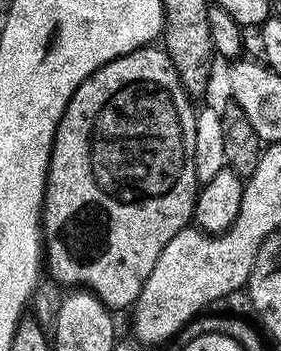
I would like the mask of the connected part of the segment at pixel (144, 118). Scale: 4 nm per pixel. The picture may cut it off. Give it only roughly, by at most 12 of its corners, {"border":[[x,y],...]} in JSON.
{"border":[[168,51],[100,66],[48,161],[46,274],[118,312],[193,221]]}

